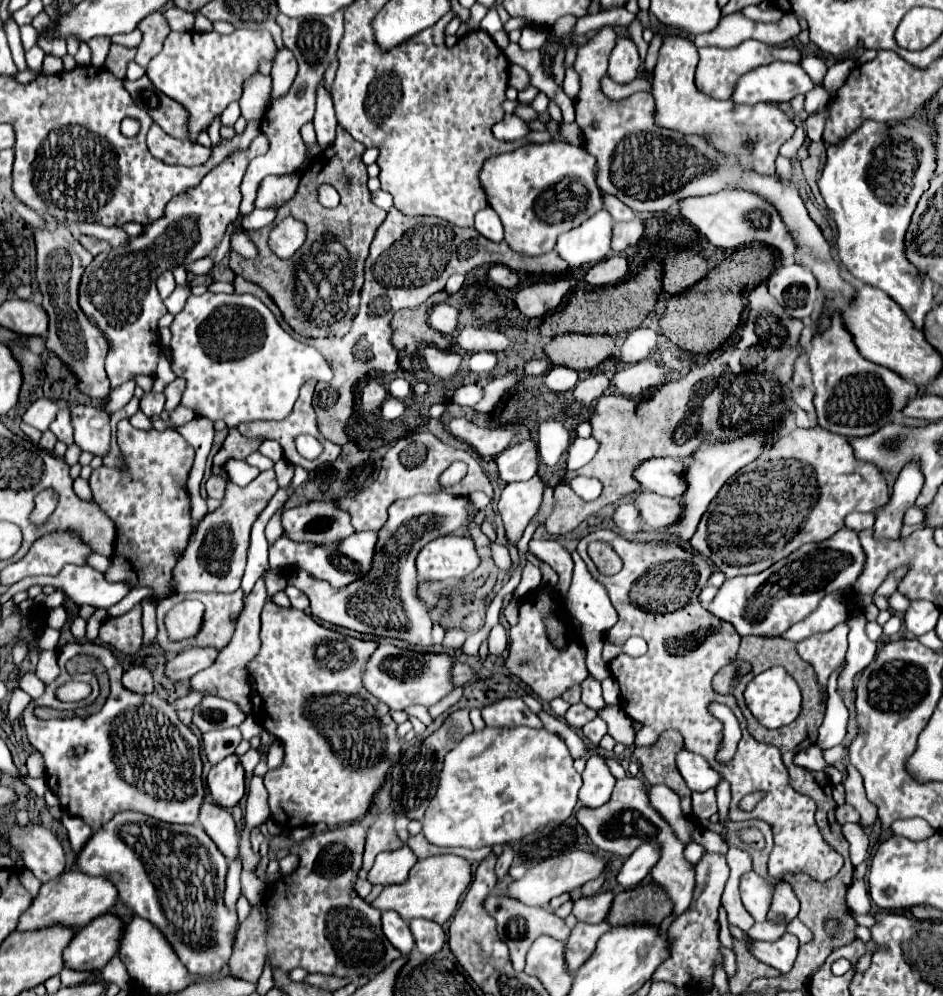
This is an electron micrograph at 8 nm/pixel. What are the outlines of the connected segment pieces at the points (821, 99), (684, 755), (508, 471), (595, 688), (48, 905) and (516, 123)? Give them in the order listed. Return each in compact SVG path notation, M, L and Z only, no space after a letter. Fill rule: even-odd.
M818 86L806 94L804 108L806 112L816 112L816 110L822 110L828 104L828 100L830 100L830 94L822 86Z
M682 750L676 756L676 764L690 790L706 792L710 788L716 788L722 780L722 776L718 772L714 772L714 768L702 756L692 754L688 750Z
M532 436L496 456L498 472L504 482L530 480L534 474L538 474L538 462L538 444Z
M586 678L582 684L582 702L592 708L592 710L602 710L602 706L606 706L604 698L602 698L602 688L600 688L600 682L596 682L594 678Z
M66 870L58 878L42 884L40 894L34 898L26 914L22 914L18 930L40 930L52 924L82 928L96 916L106 914L118 900L120 898L118 890L114 890L114 882L106 882L106 878L90 878L90 874L82 874L78 870Z
M506 114L502 122L498 122L494 128L494 136L498 140L518 140L528 134L528 126L524 120L516 118L514 114Z

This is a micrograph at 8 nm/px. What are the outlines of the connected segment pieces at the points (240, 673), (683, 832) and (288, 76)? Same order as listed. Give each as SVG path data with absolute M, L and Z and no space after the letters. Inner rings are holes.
M264 576L256 582L254 590L250 592L250 596L246 598L246 610L240 614L238 618L238 624L236 624L236 632L234 632L234 638L230 640L230 644L226 648L222 648L218 660L198 672L190 684L194 690L200 690L200 692L206 692L206 694L214 694L214 696L220 696L220 698L226 698L226 700L232 700L236 702L242 710L252 710L250 706L250 682L248 682L248 664L256 658L258 650L260 650L260 638L258 638L258 632L260 632L260 614L262 614L262 608L264 608L264 602L266 602L266 584L264 584Z
M652 786L650 788L650 804L666 818L666 822L674 828L678 838L682 838L684 844L690 842L690 832L696 828L692 822L688 822L680 810L678 796L668 786Z
M284 46L272 64L272 98L270 100L278 98L280 94L286 94L286 90L294 82L294 76L296 76L296 60L294 60L294 54Z

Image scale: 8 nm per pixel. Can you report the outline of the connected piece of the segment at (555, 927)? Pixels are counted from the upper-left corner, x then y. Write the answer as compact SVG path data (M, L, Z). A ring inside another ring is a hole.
M488 896L484 900L484 908L490 912L490 916L496 918L498 922L498 934L500 938L508 944L510 948L510 958L512 958L512 966L522 972L524 970L524 964L526 964L526 954L532 946L532 942L542 936L542 934L548 934L552 938L558 938L558 940L566 940L570 936L570 928L564 924L562 918L558 918L556 914L544 910L544 908L530 908L530 906L522 906L522 902L514 902L512 898L506 898L506 896Z

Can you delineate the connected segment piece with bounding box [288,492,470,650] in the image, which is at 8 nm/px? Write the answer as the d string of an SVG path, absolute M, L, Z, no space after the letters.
M446 492L412 496L398 500L388 508L388 522L378 532L378 550L374 556L372 570L358 582L346 588L332 588L328 582L314 580L302 568L298 574L288 576L288 582L304 590L312 600L312 616L342 626L360 634L398 638L422 650L432 646L432 620L424 610L420 598L416 598L416 556L438 536L450 534L456 528L462 528L470 516L466 512L468 500L462 496L450 496Z

